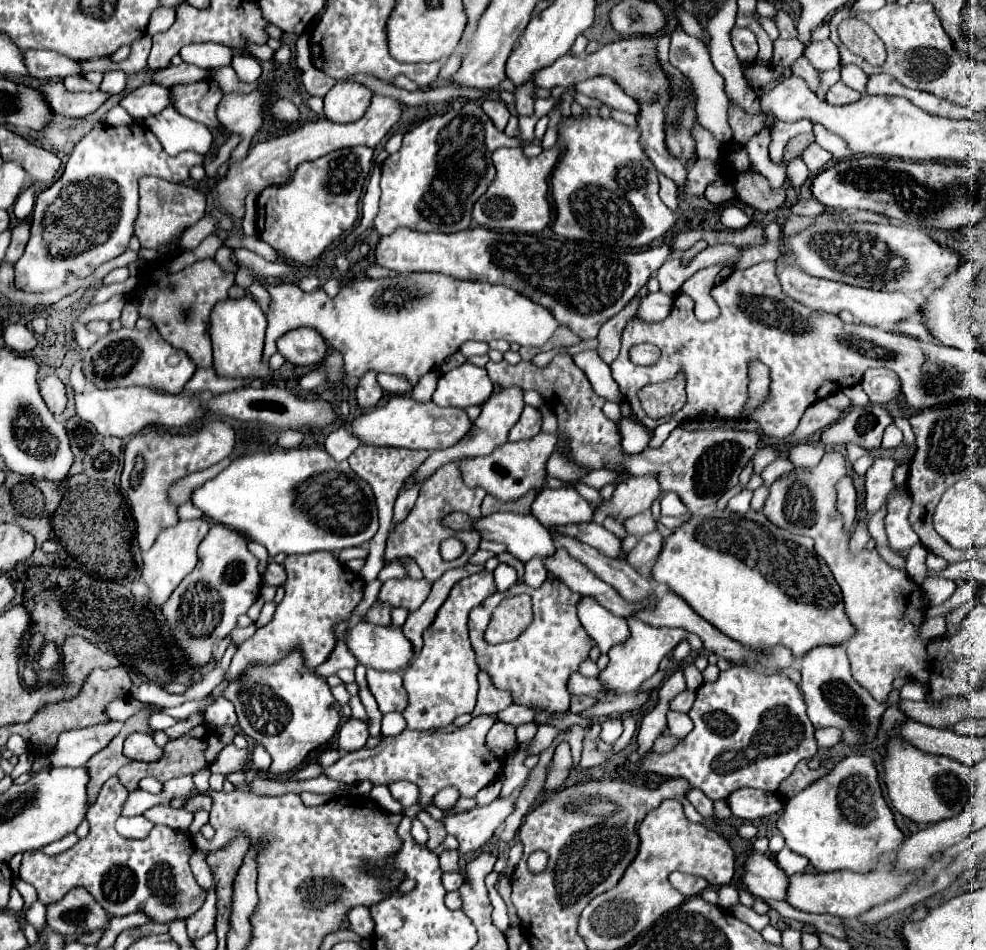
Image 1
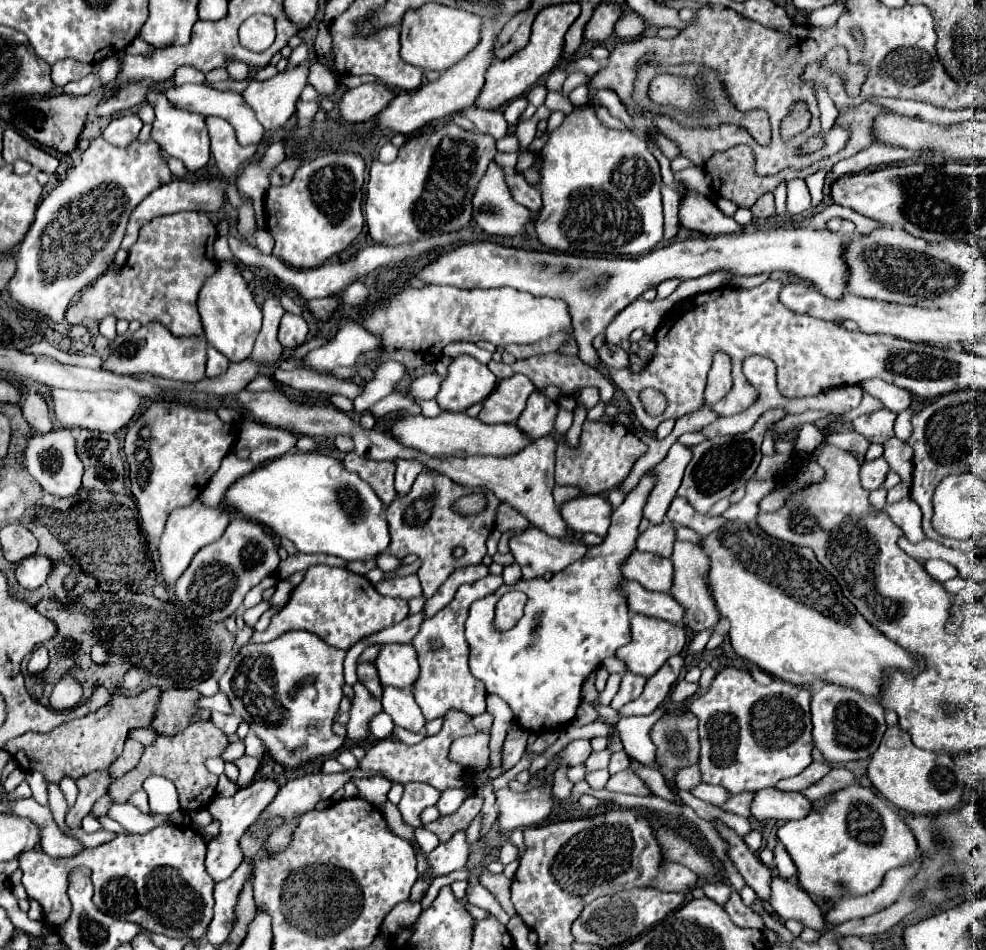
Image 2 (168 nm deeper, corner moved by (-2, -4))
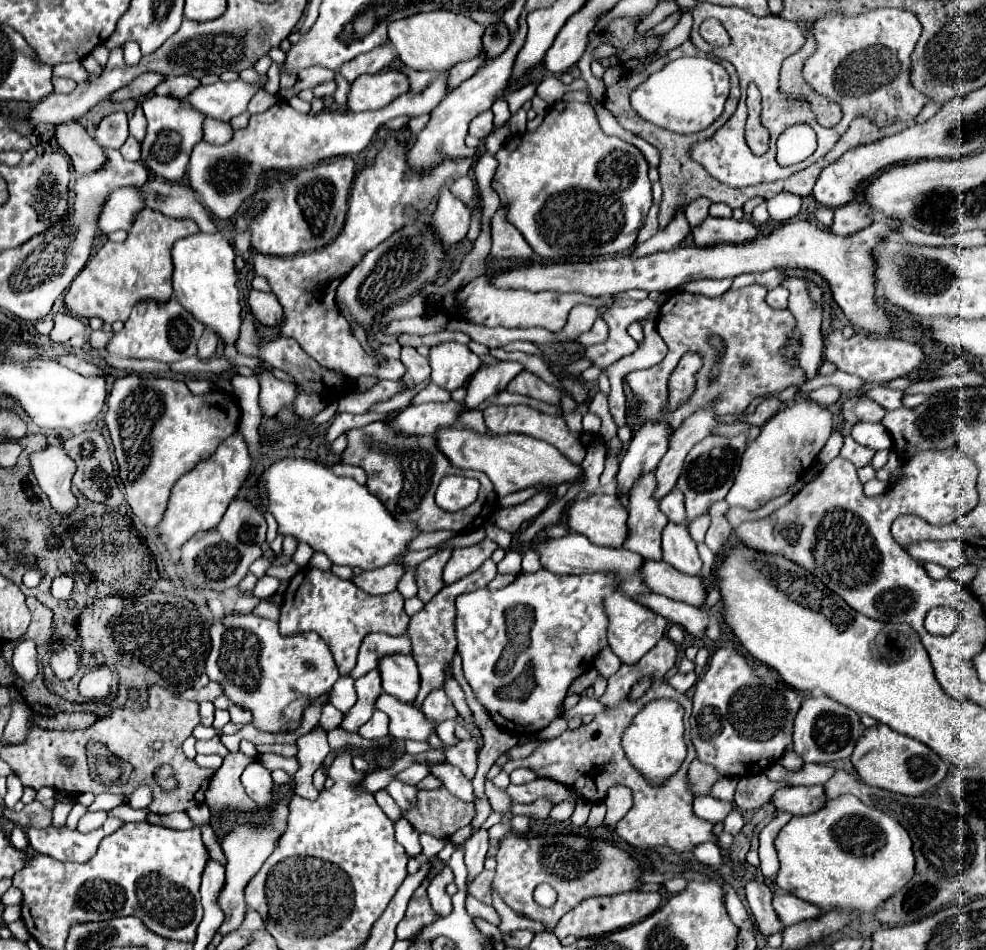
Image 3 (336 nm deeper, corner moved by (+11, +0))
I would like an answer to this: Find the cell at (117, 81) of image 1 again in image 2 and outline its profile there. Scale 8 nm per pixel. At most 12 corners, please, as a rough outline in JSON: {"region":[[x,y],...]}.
{"region":[[152,88],[152,141],[188,171],[210,159],[206,117]]}

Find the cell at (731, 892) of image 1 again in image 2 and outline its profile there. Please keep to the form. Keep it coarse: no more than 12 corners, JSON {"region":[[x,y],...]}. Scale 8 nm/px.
{"region":[[720,881],[702,883],[700,889],[718,905],[728,901],[732,887]]}

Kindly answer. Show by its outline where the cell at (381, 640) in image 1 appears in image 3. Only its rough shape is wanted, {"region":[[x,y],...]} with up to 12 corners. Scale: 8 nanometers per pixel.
{"region":[[385,655],[377,669],[385,693],[413,703],[419,671],[411,655]]}

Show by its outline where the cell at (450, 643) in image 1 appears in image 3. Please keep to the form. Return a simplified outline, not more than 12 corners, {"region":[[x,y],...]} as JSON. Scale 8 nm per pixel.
{"region":[[487,559],[479,571],[445,585],[417,615],[411,639],[421,709],[445,687],[455,655],[455,597],[487,587],[497,575]]}

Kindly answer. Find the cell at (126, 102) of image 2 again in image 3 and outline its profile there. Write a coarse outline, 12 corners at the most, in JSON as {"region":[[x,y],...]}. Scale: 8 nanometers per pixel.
{"region":[[143,73],[109,101],[141,99],[149,95],[163,75]]}

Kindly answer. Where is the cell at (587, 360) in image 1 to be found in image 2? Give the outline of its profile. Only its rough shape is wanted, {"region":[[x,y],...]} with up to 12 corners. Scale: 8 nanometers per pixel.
{"region":[[772,227],[644,257],[464,243],[416,273],[570,305],[578,357],[668,279],[784,271],[842,299],[848,237]]}

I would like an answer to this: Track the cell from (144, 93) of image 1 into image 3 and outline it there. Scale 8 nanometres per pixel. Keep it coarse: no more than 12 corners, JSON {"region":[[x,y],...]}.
{"region":[[217,81],[187,101],[203,115],[231,123],[247,111],[255,87]]}

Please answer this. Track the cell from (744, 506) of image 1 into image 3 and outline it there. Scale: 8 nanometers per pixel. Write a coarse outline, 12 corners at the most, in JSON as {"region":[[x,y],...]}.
{"region":[[807,399],[761,427],[725,501],[759,509],[815,461],[829,409]]}

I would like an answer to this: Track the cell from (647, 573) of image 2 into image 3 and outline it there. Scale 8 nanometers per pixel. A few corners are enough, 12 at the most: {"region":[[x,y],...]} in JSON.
{"region":[[645,559],[641,577],[649,591],[695,607],[703,605],[699,577],[665,561]]}

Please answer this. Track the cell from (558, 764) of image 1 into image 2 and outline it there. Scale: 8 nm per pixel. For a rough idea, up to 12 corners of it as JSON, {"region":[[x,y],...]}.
{"region":[[552,785],[514,793],[498,789],[500,833],[548,817]]}

